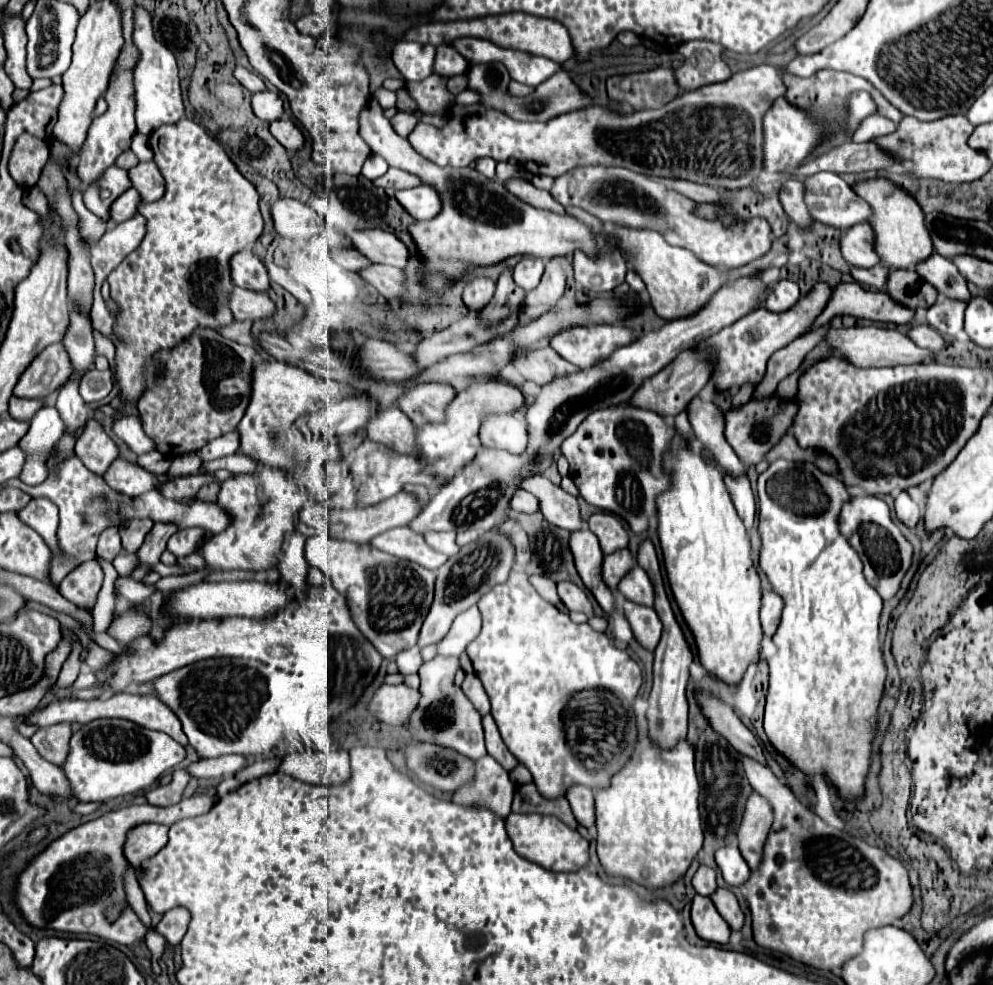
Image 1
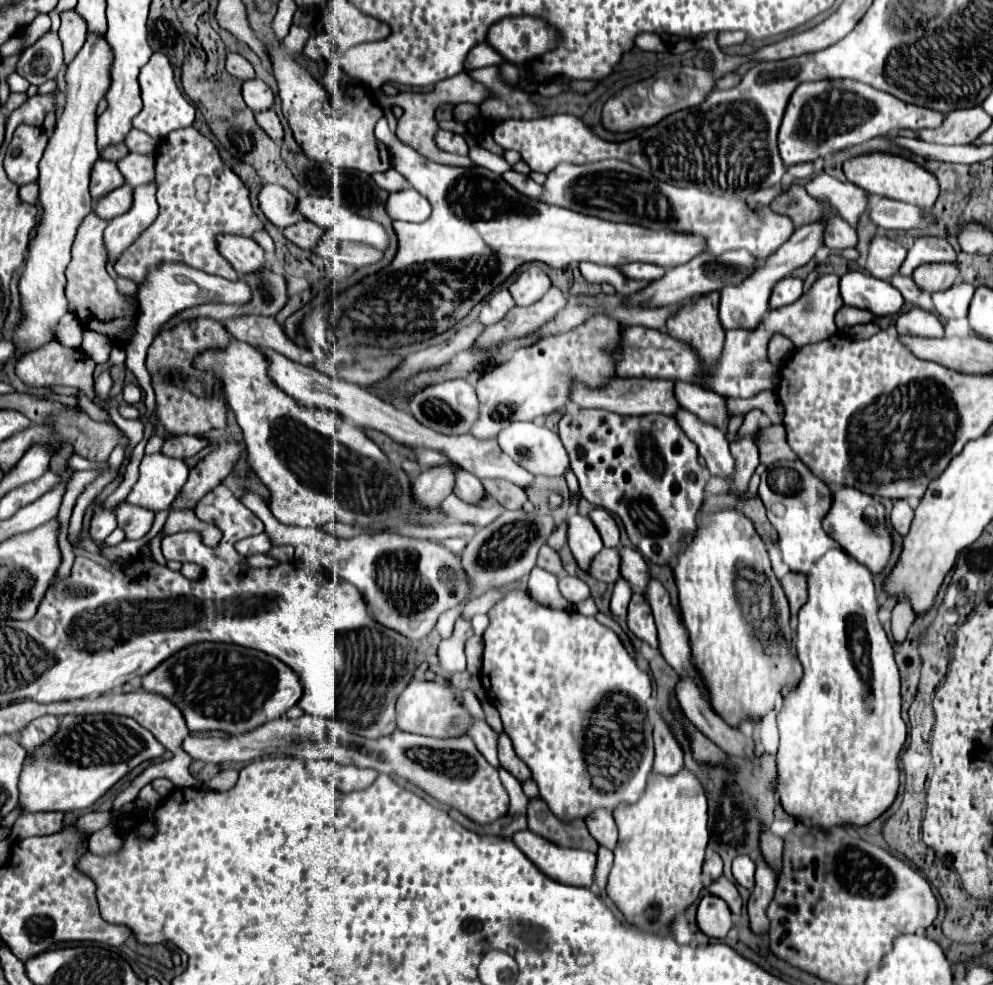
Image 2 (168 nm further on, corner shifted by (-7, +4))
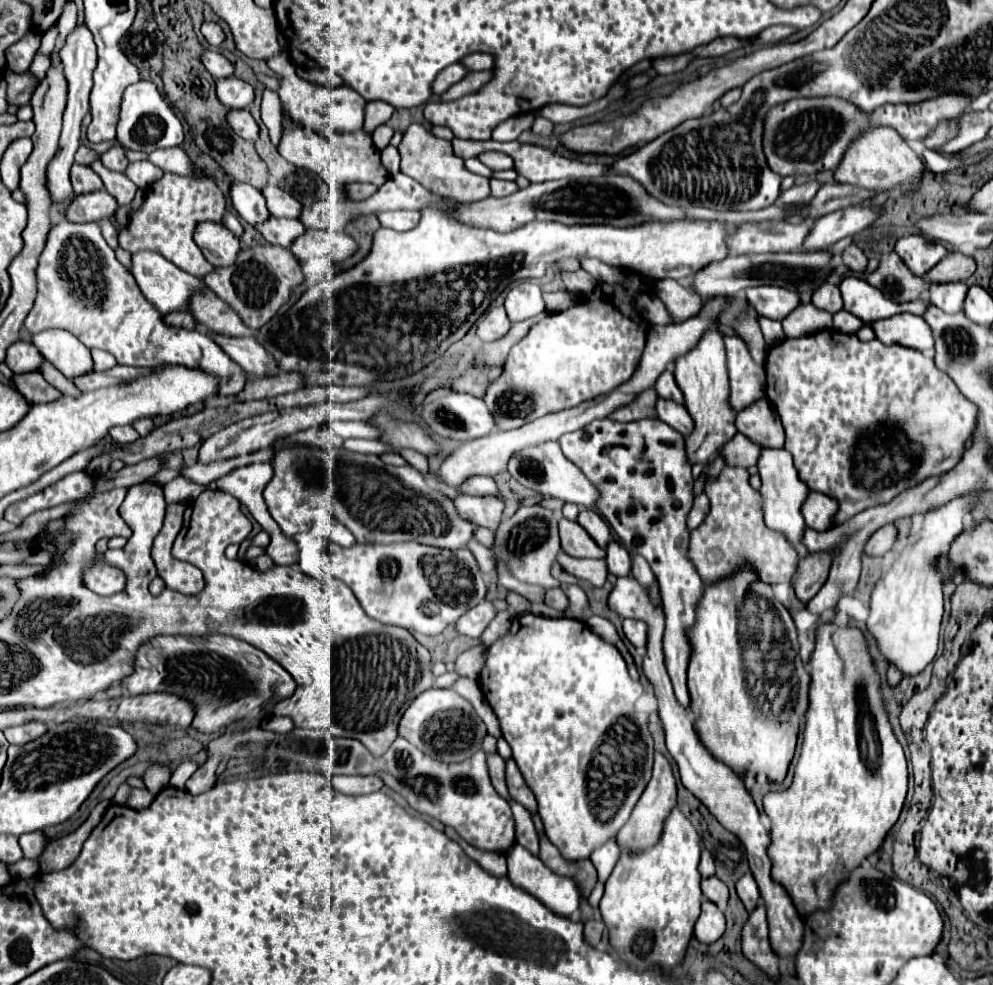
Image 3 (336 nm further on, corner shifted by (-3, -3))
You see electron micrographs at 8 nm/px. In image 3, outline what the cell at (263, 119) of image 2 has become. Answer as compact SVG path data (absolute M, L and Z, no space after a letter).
M229 110L227 112L227 124L233 128L235 134L239 134L245 140L257 140L259 138L259 126L255 124L253 116L247 110Z

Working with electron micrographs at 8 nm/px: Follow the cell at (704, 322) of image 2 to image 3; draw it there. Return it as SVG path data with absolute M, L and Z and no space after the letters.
M709 330L701 342L675 362L675 380L683 392L683 404L693 418L693 430L685 436L685 454L689 464L707 464L715 452L737 434L735 412L727 404L727 368L723 336Z

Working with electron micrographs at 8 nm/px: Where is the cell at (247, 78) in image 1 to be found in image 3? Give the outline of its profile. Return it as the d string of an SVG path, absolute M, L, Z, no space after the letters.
M205 50L201 56L201 62L207 68L207 72L217 80L225 78L225 76L233 76L233 64L225 56L221 56L219 52Z

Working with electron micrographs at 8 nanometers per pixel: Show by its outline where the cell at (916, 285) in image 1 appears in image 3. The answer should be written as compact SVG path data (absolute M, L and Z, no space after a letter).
M949 252L927 276L931 282L957 282L967 280L975 272L977 264L971 256L961 252Z

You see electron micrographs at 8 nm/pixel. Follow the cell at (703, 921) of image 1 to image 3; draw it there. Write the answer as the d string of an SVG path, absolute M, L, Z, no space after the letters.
M705 900L701 904L701 916L695 924L695 938L701 944L713 944L721 938L721 934L725 932L725 916L723 912L713 906L713 902Z

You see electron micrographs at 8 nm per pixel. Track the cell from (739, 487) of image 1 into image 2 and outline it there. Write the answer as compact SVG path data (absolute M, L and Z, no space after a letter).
M685 409L677 411L675 419L681 423L685 435L689 435L689 439L699 447L699 455L705 459L711 475L731 479L735 475L735 459L729 451L729 441L725 435L721 435L721 431L717 431L713 425L701 423L701 419L689 415Z

